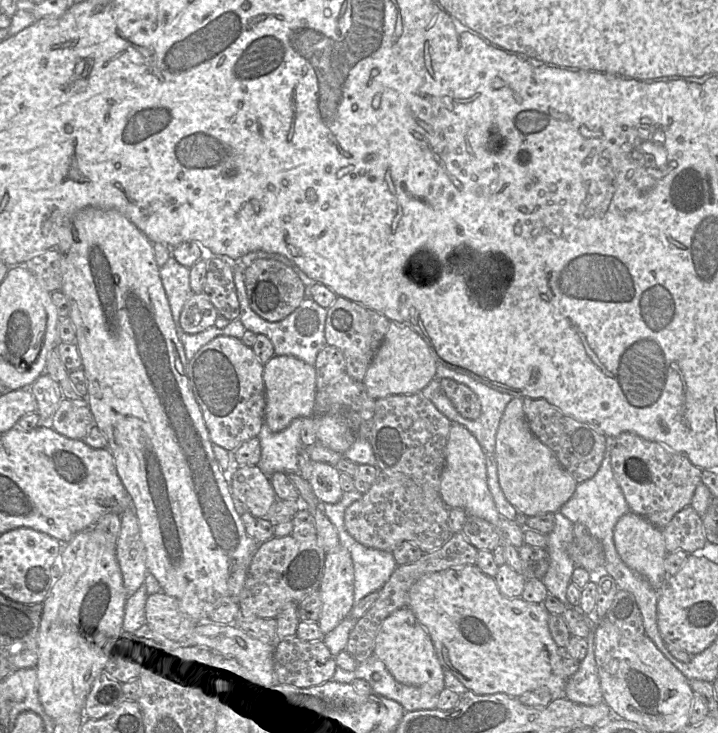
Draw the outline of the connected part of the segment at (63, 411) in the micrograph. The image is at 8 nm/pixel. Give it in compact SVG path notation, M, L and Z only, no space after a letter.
M63 398L52 416L52 429L70 439L81 440L95 426L88 407L77 406Z

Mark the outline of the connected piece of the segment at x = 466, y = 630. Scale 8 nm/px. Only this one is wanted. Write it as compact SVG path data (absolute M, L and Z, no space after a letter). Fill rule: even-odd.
M474 564L454 566L444 571L432 573L421 578L410 590L408 607L428 632L444 669L451 671L468 690L472 691L476 695L503 693L511 697L519 697L525 692L540 687L546 687L552 694L552 700L563 696L565 684L568 678L565 676L562 668L562 650L554 642L550 634L548 628L548 615L550 613L545 609L543 603L529 603L523 600L521 596L518 598L507 598L503 596L500 593L494 578L484 574Z

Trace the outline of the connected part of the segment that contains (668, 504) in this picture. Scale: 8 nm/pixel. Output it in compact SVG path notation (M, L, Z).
M630 432L621 433L614 439L611 465L630 511L659 530L677 512L690 505L696 487L702 482L702 469L694 465L686 455Z

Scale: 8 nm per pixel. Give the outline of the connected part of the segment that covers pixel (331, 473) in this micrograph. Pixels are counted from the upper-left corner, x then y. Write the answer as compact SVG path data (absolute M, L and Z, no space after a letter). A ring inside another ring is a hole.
M311 462L307 480L313 493L321 503L337 503L342 497L340 471L335 466L322 462Z

